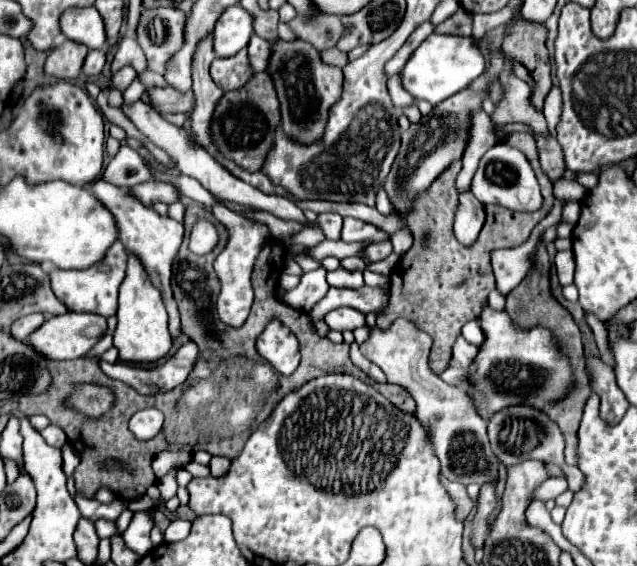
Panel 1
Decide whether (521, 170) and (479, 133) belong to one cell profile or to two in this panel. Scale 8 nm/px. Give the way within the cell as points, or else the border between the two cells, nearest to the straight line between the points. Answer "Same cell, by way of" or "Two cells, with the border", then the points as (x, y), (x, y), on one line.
Two cells, with the border (470, 189), (472, 178), (474, 177), (476, 170), (478, 169), (482, 156), (484, 156), (484, 154), (493, 145), (496, 145), (498, 141)

